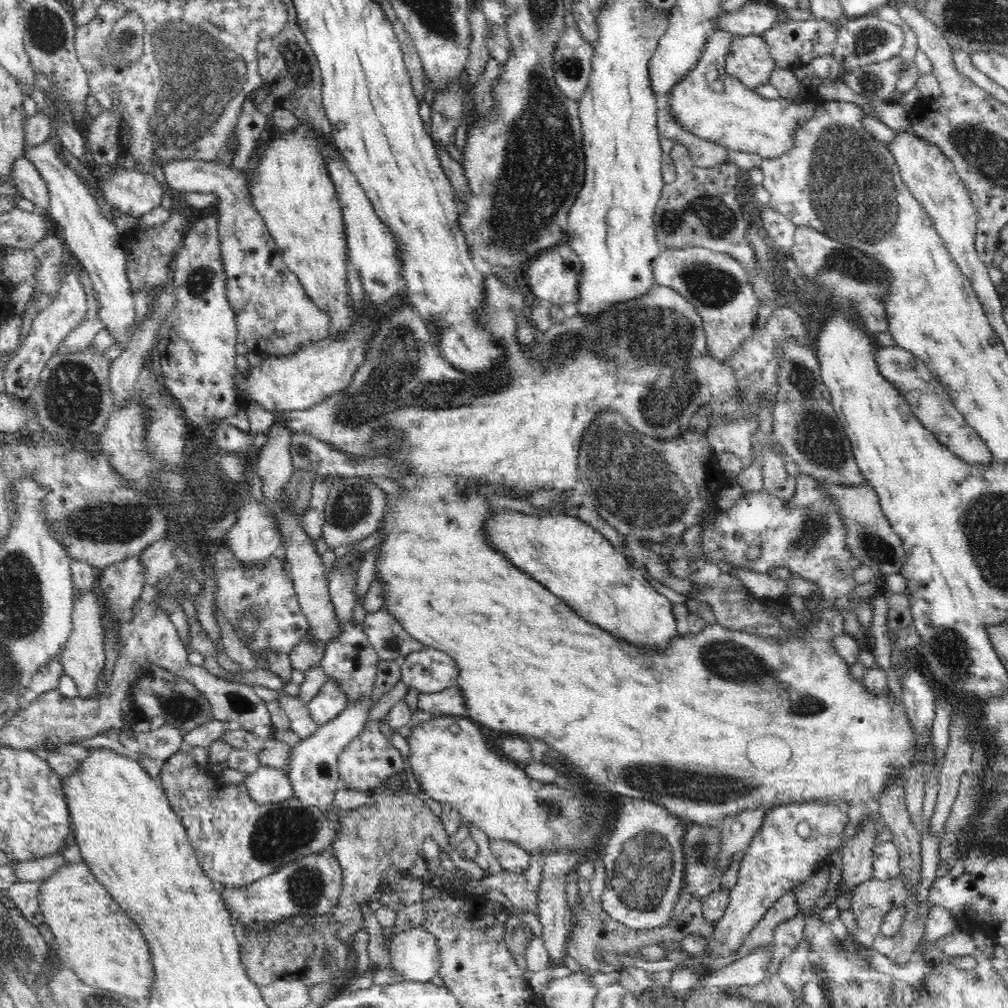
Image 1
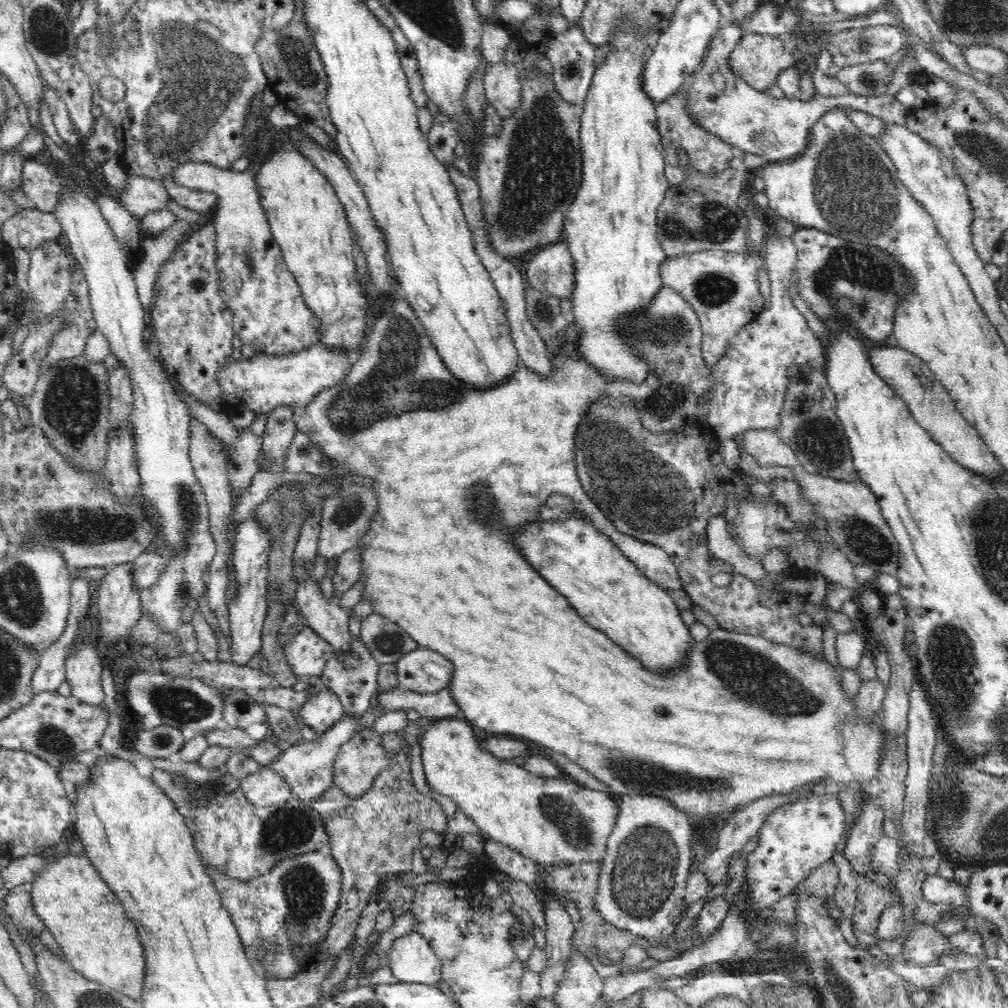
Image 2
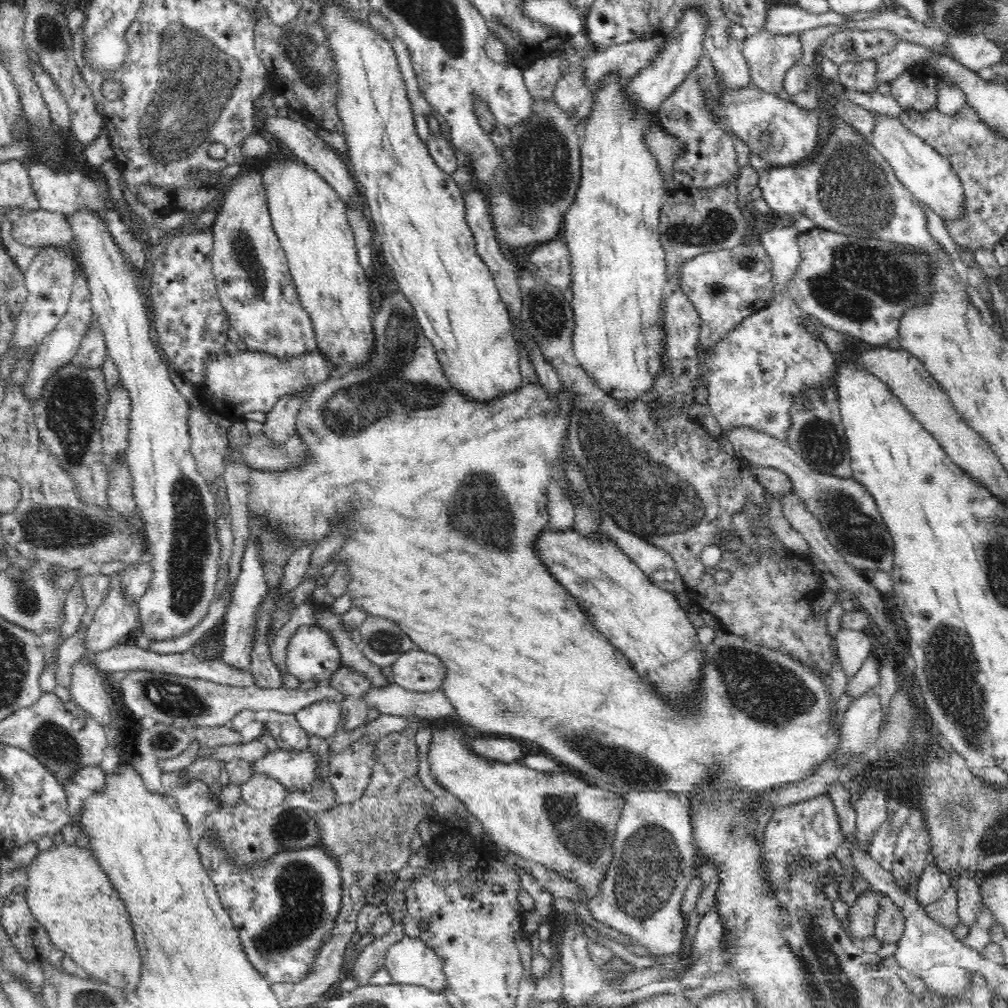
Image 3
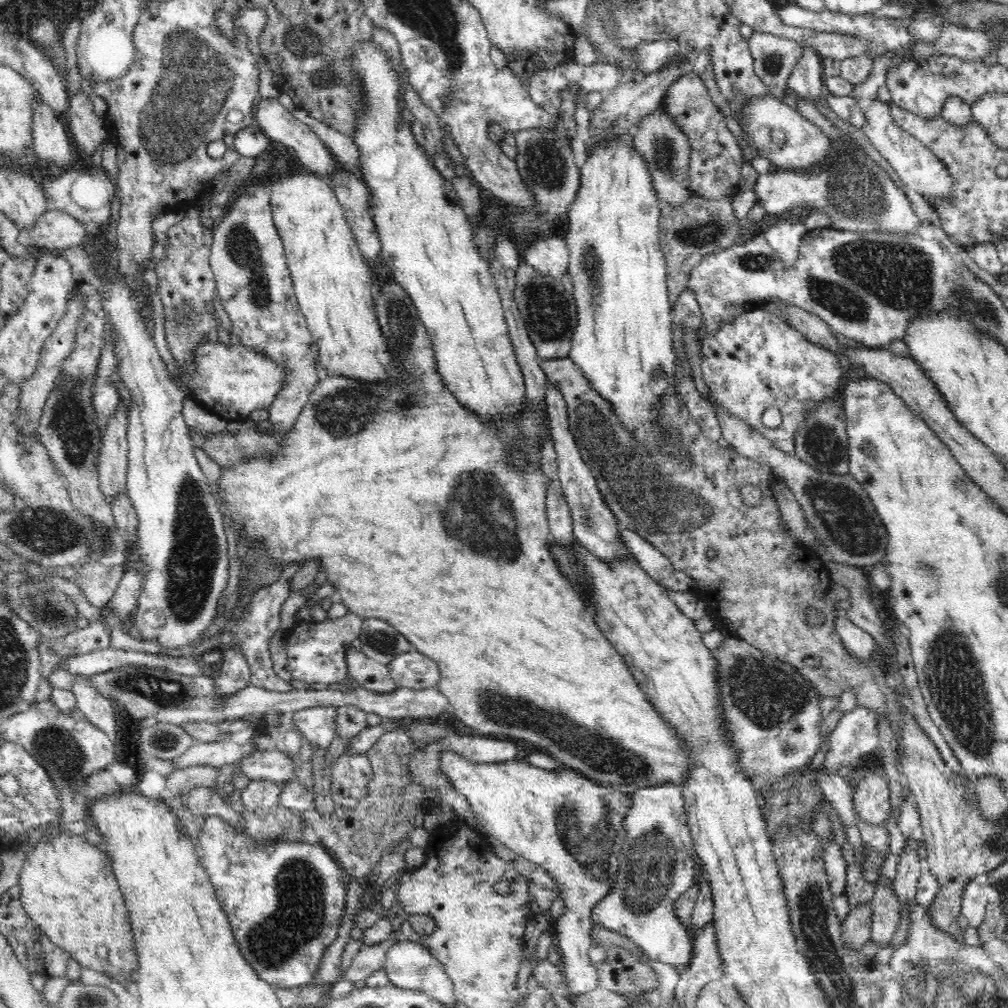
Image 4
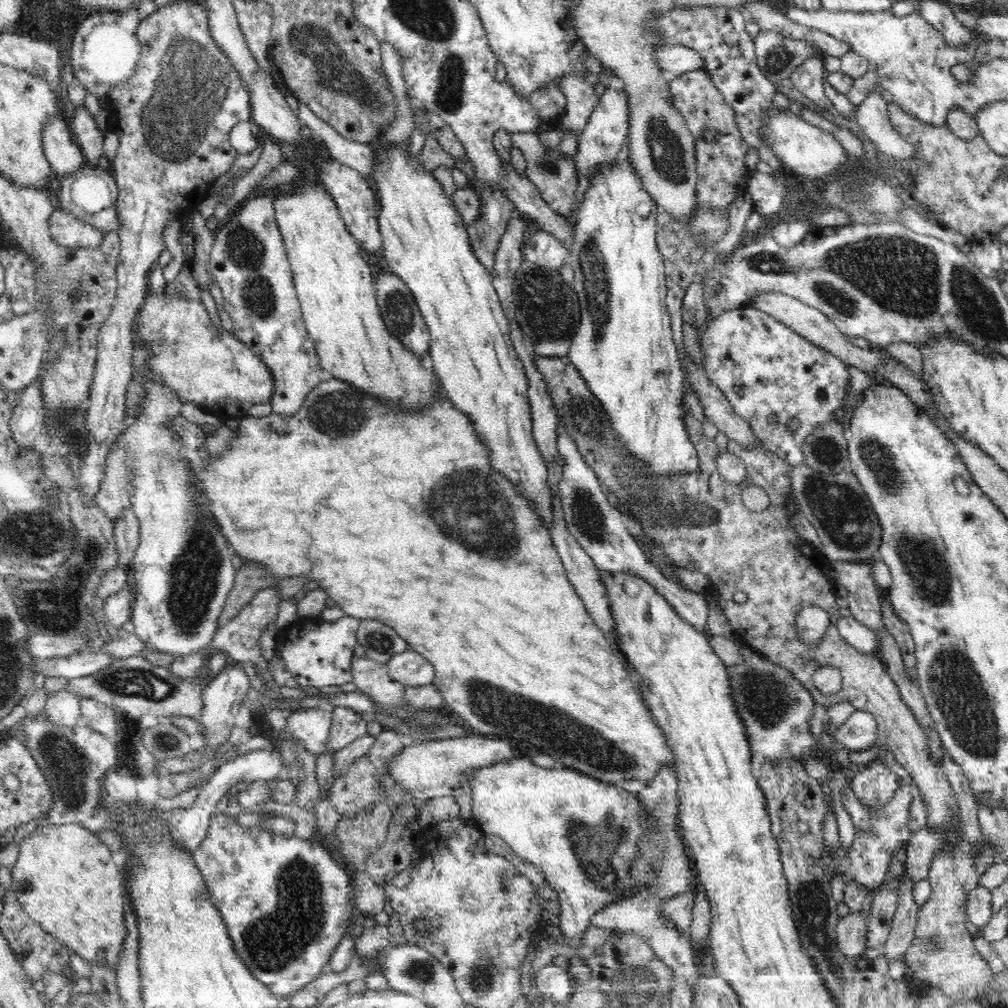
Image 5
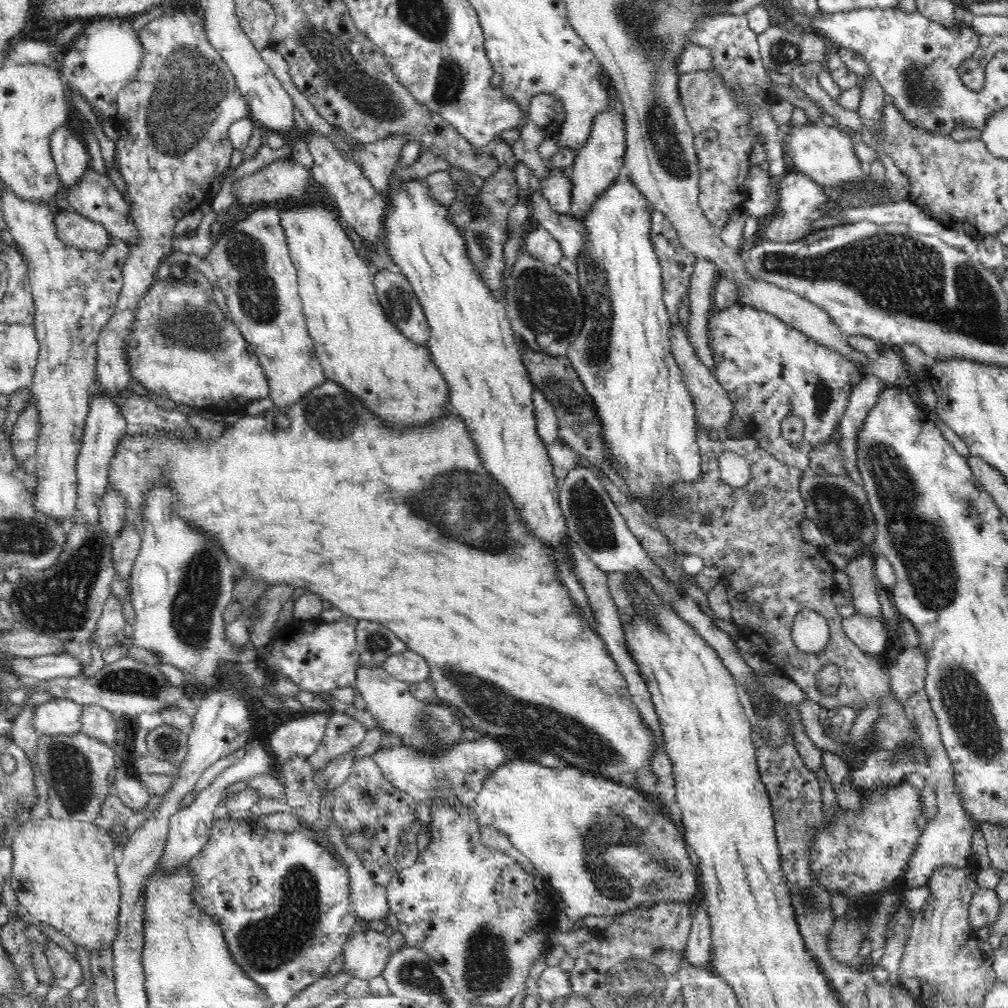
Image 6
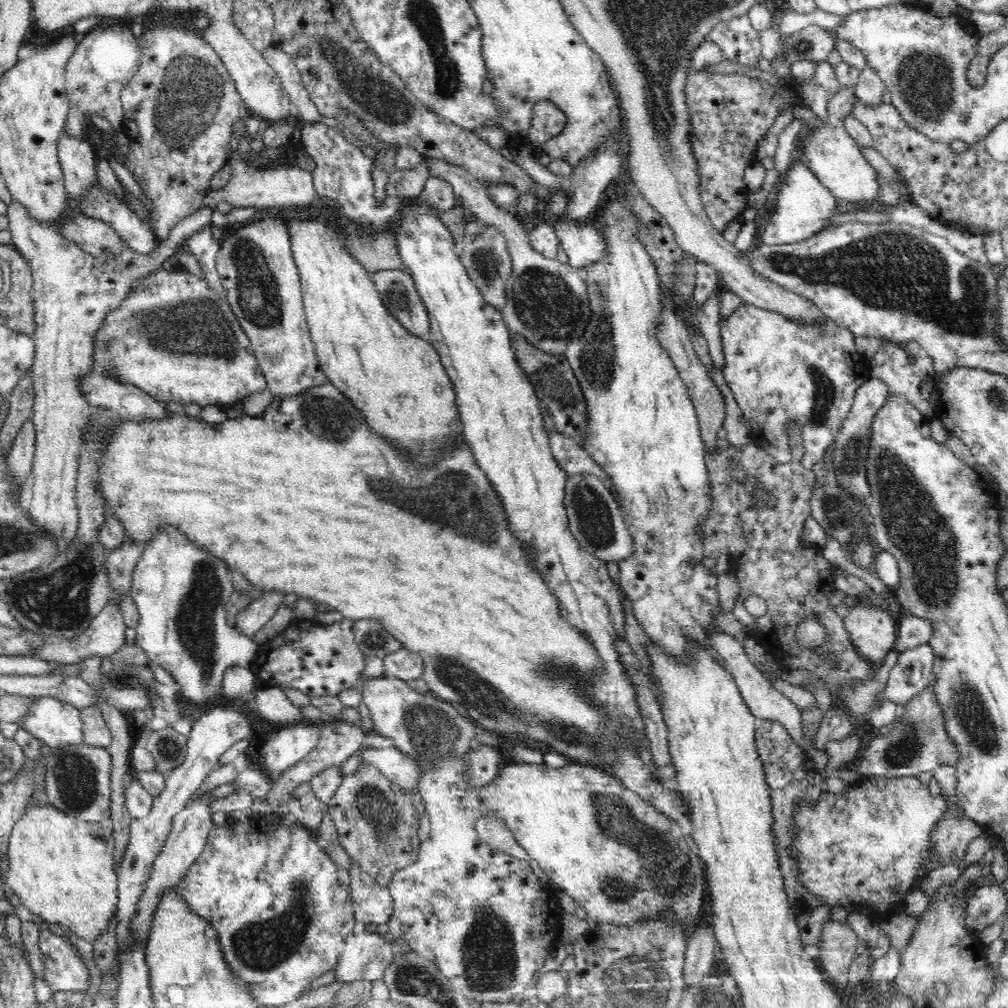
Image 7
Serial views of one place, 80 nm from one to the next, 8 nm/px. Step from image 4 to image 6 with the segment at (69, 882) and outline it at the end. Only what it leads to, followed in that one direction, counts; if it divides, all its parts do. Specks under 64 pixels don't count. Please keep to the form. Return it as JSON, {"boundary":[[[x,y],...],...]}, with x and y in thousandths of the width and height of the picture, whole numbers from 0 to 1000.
{"boundary":[[[51,810],[37,814],[24,812],[24,817],[18,820],[10,839],[13,851],[9,873],[19,897],[36,913],[53,919],[67,929],[75,938],[81,938],[90,945],[112,938],[117,927],[120,880],[115,855],[111,850],[115,840],[107,824],[107,821],[98,820],[91,814],[79,815]]]}

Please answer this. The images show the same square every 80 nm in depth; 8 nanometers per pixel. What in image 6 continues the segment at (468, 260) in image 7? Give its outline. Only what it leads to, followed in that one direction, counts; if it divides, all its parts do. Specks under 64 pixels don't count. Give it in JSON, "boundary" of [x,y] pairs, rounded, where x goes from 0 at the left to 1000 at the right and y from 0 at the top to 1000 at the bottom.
{"boundary":[[[494,135],[487,145],[488,153],[492,160],[496,162],[496,169],[492,170],[487,176],[480,178],[480,185],[476,187],[476,201],[481,206],[479,211],[474,211],[469,217],[468,223],[464,224],[460,230],[462,239],[462,249],[470,267],[474,273],[480,277],[486,289],[494,299],[500,299],[497,296],[496,281],[499,275],[499,269],[502,268],[500,261],[500,240],[504,236],[503,218],[508,205],[515,200],[516,186],[511,179],[511,163],[509,145],[503,143]]]}

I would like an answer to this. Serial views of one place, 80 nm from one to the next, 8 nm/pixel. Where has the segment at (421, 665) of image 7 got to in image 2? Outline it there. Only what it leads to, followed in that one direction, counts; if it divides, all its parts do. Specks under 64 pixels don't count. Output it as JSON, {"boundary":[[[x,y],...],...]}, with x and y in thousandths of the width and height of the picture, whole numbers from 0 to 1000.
{"boundary":[[[414,644],[401,649],[393,659],[396,681],[402,685],[437,687],[448,676],[448,657],[433,646]]]}

